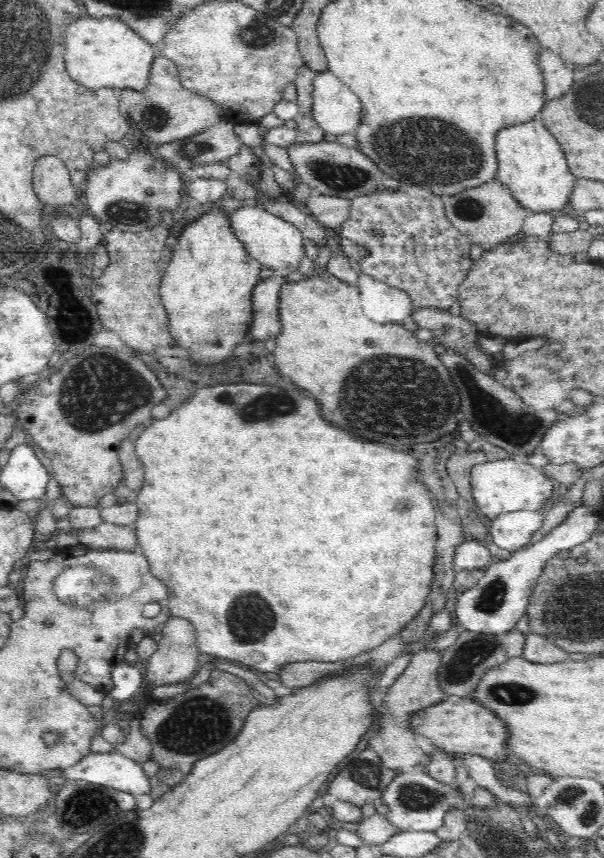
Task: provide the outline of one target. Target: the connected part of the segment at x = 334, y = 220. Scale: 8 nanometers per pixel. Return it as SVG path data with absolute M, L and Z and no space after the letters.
M311 194L306 202L317 221L328 229L338 229L350 216L351 201L337 196Z

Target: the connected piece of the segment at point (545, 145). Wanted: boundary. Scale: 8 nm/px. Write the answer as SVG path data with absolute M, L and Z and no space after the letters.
M539 117L500 130L495 147L498 170L494 180L504 184L525 209L538 213L564 207L578 179L569 171L560 143Z

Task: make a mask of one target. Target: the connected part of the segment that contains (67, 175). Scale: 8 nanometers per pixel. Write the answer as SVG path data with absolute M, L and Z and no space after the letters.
M44 156L36 160L33 190L44 204L57 207L74 204L78 196L78 188L72 185L71 171L63 159L54 156Z

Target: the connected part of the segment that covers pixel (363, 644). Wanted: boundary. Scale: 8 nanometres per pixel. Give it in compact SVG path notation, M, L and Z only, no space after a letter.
M245 383L229 384L228 393L233 397L235 405L248 404L240 411L240 414L236 412L234 404L220 402L220 400L214 396L214 388L196 390L186 399L186 401L184 401L186 402L184 406L180 404L175 408L174 412L168 414L166 418L160 418L160 420L152 420L149 422L146 425L146 430L144 430L134 442L136 455L141 459L145 469L145 477L142 488L137 492L135 504L139 508L139 515L136 522L132 525L132 528L138 538L138 551L147 558L150 572L158 580L164 582L168 588L168 608L171 616L180 616L180 618L189 620L194 624L196 646L202 653L203 657L215 655L216 657L226 658L226 660L230 660L230 662L234 662L242 668L258 670L261 673L277 673L282 666L298 662L337 662L350 657L357 657L359 654L368 652L370 649L380 646L395 634L399 634L404 628L404 625L407 622L410 622L412 618L416 616L416 613L425 605L428 594L430 594L432 590L431 582L434 580L435 576L435 573L433 572L435 553L434 544L436 544L436 539L438 537L435 514L438 513L438 510L434 501L435 498L432 497L428 488L426 488L422 481L420 481L420 475L418 475L419 472L416 472L416 456L410 456L410 454L404 454L404 452L396 452L396 450L392 450L390 446L384 446L384 444L378 444L378 442L364 442L364 440L360 440L360 438L352 438L352 436L346 434L344 430L340 430L340 428L328 424L326 420L322 420L322 418L318 416L318 402L314 402L312 398L304 398L302 394L296 394L296 392L292 392L292 394L275 394L275 386L265 385L264 387L260 387L260 385L257 384Z

